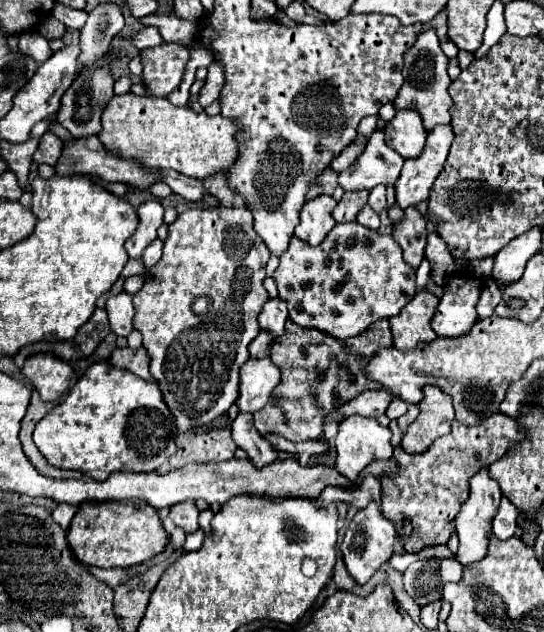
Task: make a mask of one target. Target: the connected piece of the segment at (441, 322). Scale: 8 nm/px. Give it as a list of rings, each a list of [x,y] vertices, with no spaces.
[[[453,275],[443,285],[443,297],[437,307],[431,327],[439,337],[465,335],[477,321],[477,301],[483,283],[471,275]]]

